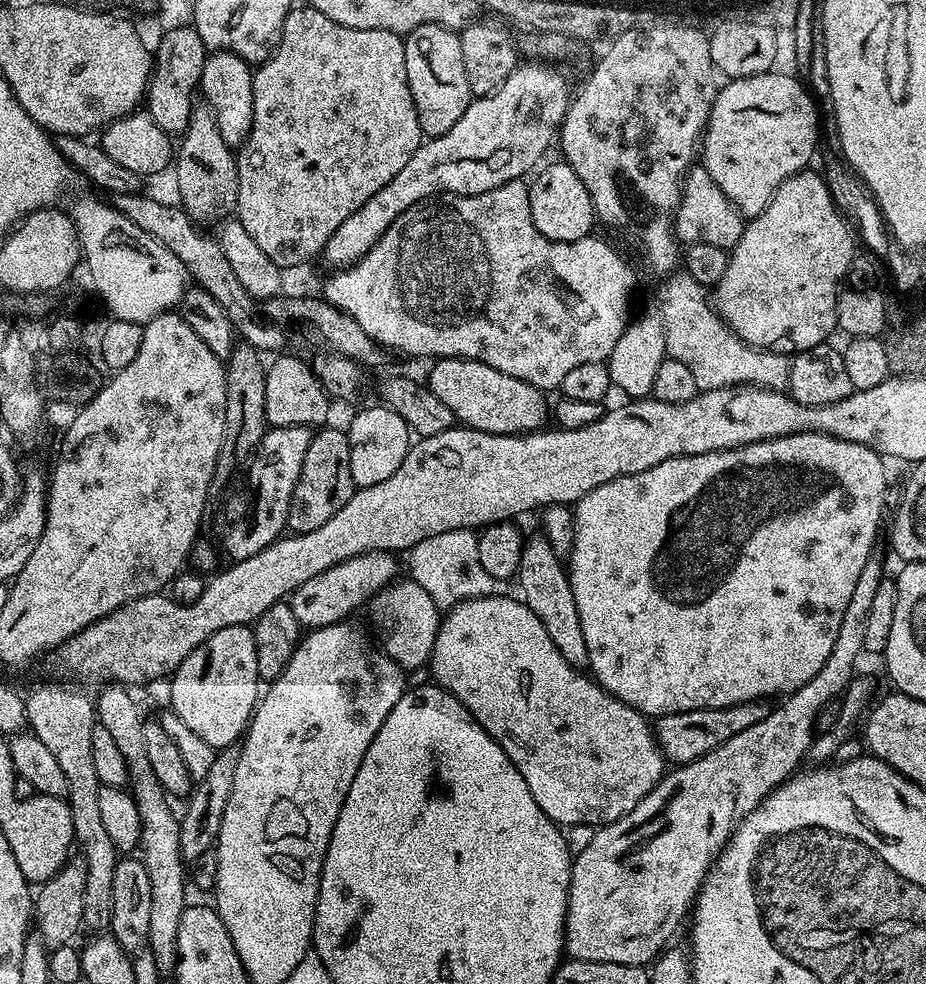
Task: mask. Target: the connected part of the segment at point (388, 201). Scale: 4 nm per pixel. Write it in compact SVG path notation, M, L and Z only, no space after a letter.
M521 63L498 90L473 99L466 106L466 114L462 114L446 134L421 142L410 162L406 162L370 202L354 210L354 214L334 230L322 253L329 269L339 270L358 263L378 238L386 234L390 222L410 210L410 206L445 194L482 194L511 180L527 177L541 163L544 151L551 144L553 147L570 103L567 78L547 63L536 63L540 64Z

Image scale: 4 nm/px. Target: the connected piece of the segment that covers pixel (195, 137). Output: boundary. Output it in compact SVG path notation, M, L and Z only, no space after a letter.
M207 106L193 107L190 126L179 137L174 152L174 167L181 190L181 205L185 212L197 222L204 220L223 221L236 211L238 202L237 153L218 134L218 122Z

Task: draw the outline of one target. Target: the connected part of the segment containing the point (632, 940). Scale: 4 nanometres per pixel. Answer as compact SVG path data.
M871 558L866 566L862 566L854 594L850 594L850 602L846 605L846 614L842 614L842 626L838 626L834 650L830 650L826 666L822 666L822 670L818 670L818 674L814 674L806 686L787 693L779 701L780 708L773 707L766 718L762 718L762 722L754 722L754 726L742 730L742 734L734 734L734 738L730 738L730 742L722 742L718 750L689 764L673 767L656 783L654 790L650 790L650 794L646 794L646 798L642 798L642 802L630 810L630 814L607 826L597 827L590 846L575 853L564 919L564 950L571 959L648 966L664 952L669 943L667 940L679 930L683 920L685 923L712 861L720 855L721 849L732 837L733 830L743 822L742 814L728 814L736 816L736 820L724 816L722 820L726 822L718 822L720 818L704 818L702 812L712 808L710 784L773 784L776 788L801 767L800 759L807 754L812 744L812 731L816 728L820 711L847 688L857 671L856 659L864 652L867 615L870 614L874 593L886 576L877 560Z

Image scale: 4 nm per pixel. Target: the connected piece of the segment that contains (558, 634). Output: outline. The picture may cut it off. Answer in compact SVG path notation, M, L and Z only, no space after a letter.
M542 534L528 536L524 541L522 558L520 559L520 592L525 604L534 614L538 614L538 622L546 626L546 634L550 634L550 642L571 668L584 670L588 668L588 651L586 638L582 635L582 622L578 622L578 606L574 606L574 590L568 581L568 569L565 561L550 546L550 542Z

